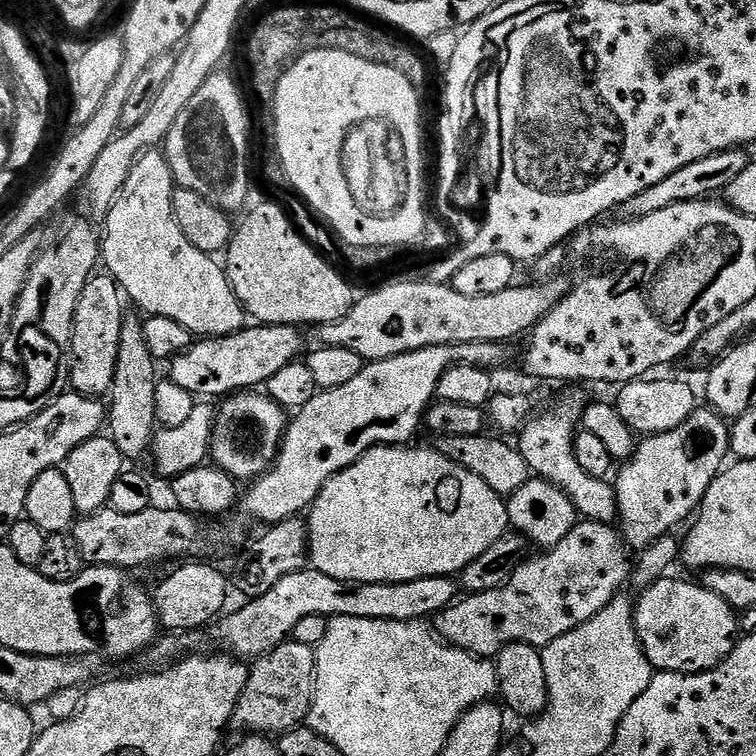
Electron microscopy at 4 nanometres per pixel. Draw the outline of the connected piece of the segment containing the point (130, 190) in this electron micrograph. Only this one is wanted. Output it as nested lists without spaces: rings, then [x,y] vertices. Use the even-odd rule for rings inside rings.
[[[152,149],[140,156],[139,162],[135,164],[126,180],[126,185],[104,218],[106,234],[103,233],[102,236],[103,267],[104,264],[108,267],[105,268],[107,275],[113,276],[120,286],[121,293],[131,303],[133,300],[141,308],[141,313],[170,318],[181,326],[186,326],[186,330],[190,330],[196,338],[229,336],[239,332],[245,327],[246,313],[230,286],[227,271],[221,265],[219,268],[209,253],[198,250],[198,246],[194,246],[194,242],[190,242],[190,238],[186,238],[186,234],[179,229],[178,222],[174,222],[175,187],[169,162],[159,149]]]

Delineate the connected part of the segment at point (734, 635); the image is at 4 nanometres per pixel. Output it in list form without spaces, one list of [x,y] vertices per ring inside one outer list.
[[[661,578],[655,584],[651,584],[649,588],[643,589],[639,593],[640,597],[635,597],[634,611],[636,613],[636,633],[640,639],[642,650],[646,654],[646,658],[652,663],[656,672],[709,672],[711,668],[717,668],[723,660],[726,659],[732,649],[736,647],[738,639],[738,616],[730,605],[722,598],[718,598],[718,594],[710,594],[710,590],[704,588],[703,583],[687,584],[684,580],[672,580],[673,578]]]

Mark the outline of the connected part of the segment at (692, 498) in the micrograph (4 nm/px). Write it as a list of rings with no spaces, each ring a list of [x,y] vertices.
[[[707,406],[697,407],[696,411],[674,430],[641,439],[636,451],[627,462],[619,465],[615,473],[616,511],[618,513],[618,531],[623,543],[629,549],[643,550],[649,548],[658,538],[669,535],[684,519],[687,521],[699,509],[704,501],[710,482],[720,475],[730,456],[730,428],[724,417],[719,416]]]

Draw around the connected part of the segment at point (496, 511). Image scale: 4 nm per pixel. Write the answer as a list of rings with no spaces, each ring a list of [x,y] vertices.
[[[381,446],[372,448],[358,462],[354,462],[346,470],[334,474],[326,486],[318,494],[318,498],[313,502],[311,508],[306,513],[306,523],[308,526],[308,554],[310,564],[315,571],[326,574],[335,580],[345,580],[347,584],[373,584],[382,582],[383,584],[397,584],[398,582],[414,582],[418,578],[434,578],[435,576],[451,576],[463,572],[474,558],[479,558],[481,554],[486,554],[498,538],[502,538],[509,531],[508,505],[505,497],[500,496],[478,474],[450,462],[448,456],[443,456],[435,447],[432,448],[412,448],[413,446]]]

